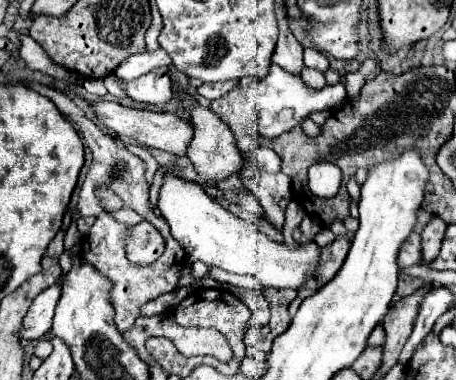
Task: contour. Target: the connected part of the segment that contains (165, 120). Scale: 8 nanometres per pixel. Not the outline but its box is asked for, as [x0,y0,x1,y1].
[92,102,194,156]

